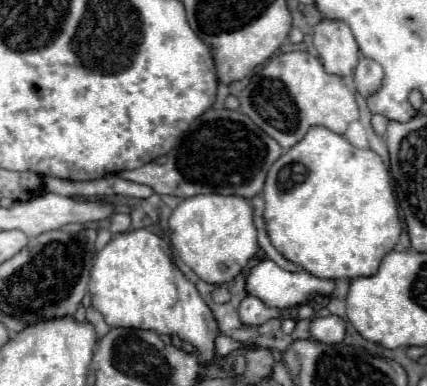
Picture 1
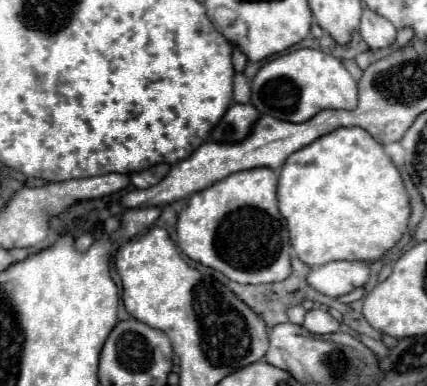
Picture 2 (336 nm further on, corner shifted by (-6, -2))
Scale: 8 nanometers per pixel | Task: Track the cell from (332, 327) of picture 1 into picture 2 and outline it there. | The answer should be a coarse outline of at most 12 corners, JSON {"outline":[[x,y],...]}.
{"outline":[[325,309],[305,313],[303,327],[315,335],[339,331]]}

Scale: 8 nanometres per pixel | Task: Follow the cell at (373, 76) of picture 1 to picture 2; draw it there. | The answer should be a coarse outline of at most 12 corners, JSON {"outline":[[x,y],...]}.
{"outline":[[363,11],[359,31],[369,49],[387,47],[397,29],[379,13]]}

